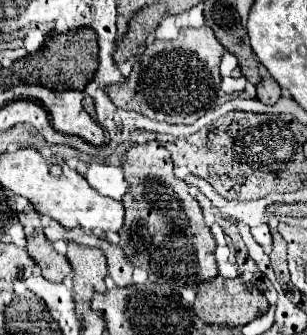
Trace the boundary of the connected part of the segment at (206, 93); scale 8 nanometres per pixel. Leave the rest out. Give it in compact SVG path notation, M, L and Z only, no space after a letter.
M208 27L184 29L174 41L154 41L146 45L144 53L134 63L130 77L122 83L108 85L106 95L114 105L142 113L144 117L150 117L154 113L178 115L206 111L214 103L216 91L220 87L218 67L222 53L224 47Z

